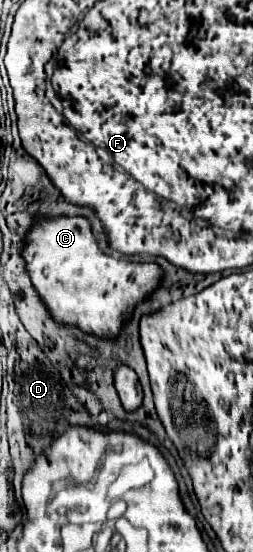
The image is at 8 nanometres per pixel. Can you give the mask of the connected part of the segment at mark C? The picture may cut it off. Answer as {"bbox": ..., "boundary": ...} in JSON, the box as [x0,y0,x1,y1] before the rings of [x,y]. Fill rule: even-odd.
{"bbox":[23,218,161,336],"boundary":[[[85,218],[37,220],[23,250],[33,286],[45,298],[53,318],[77,324],[97,336],[115,336],[133,308],[151,296],[161,280],[157,264],[133,264],[99,250]]]}

